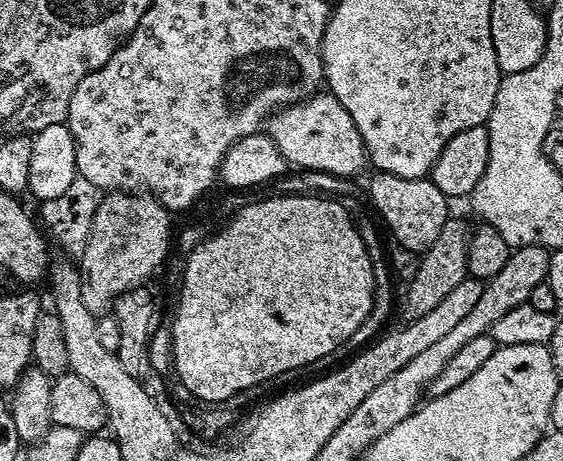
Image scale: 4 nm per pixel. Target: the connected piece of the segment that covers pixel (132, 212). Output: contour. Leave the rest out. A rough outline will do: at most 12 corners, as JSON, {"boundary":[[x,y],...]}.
{"boundary":[[100,198],[79,256],[87,311],[108,314],[171,253],[170,210]]}

